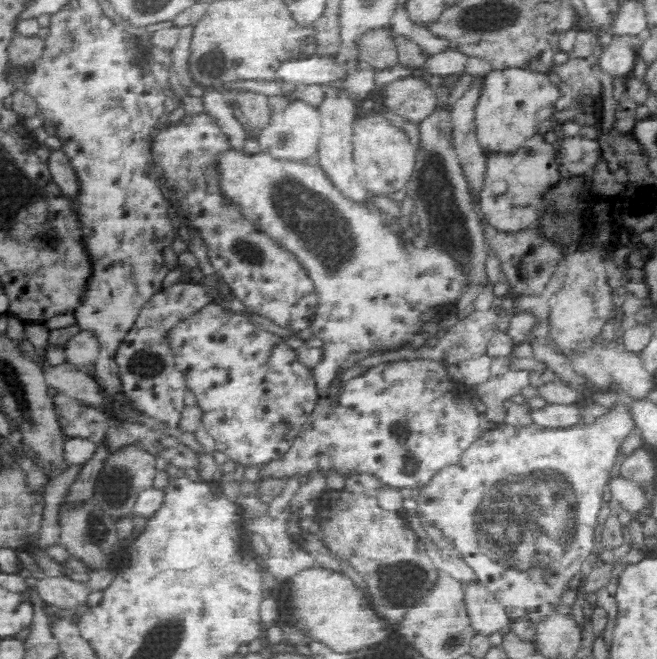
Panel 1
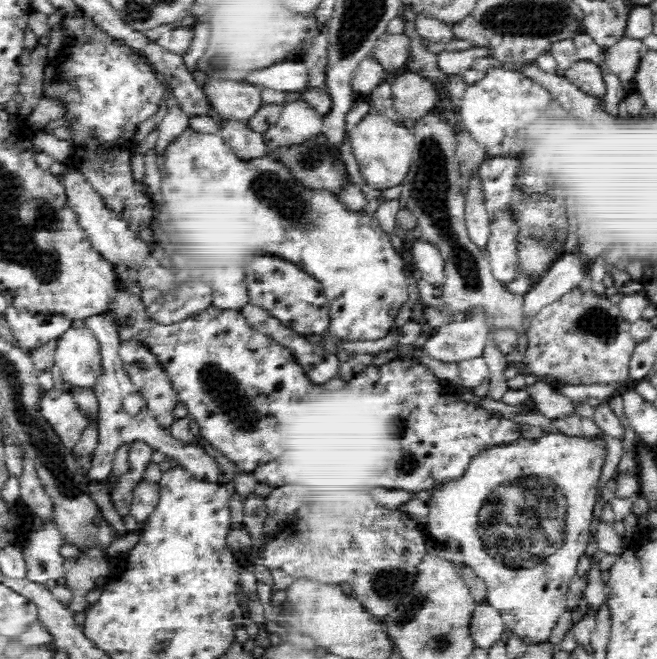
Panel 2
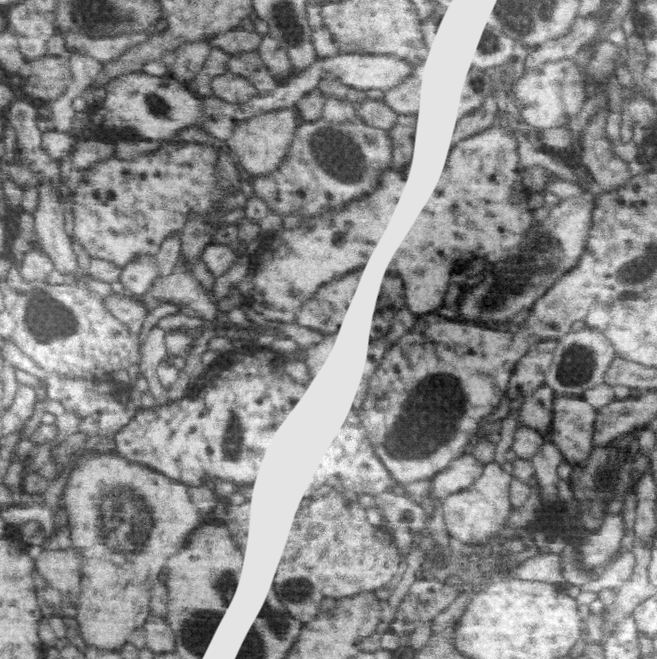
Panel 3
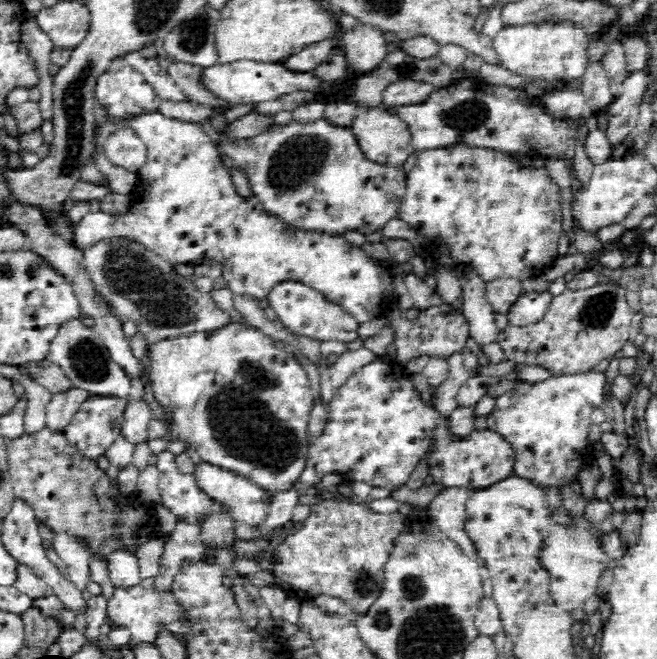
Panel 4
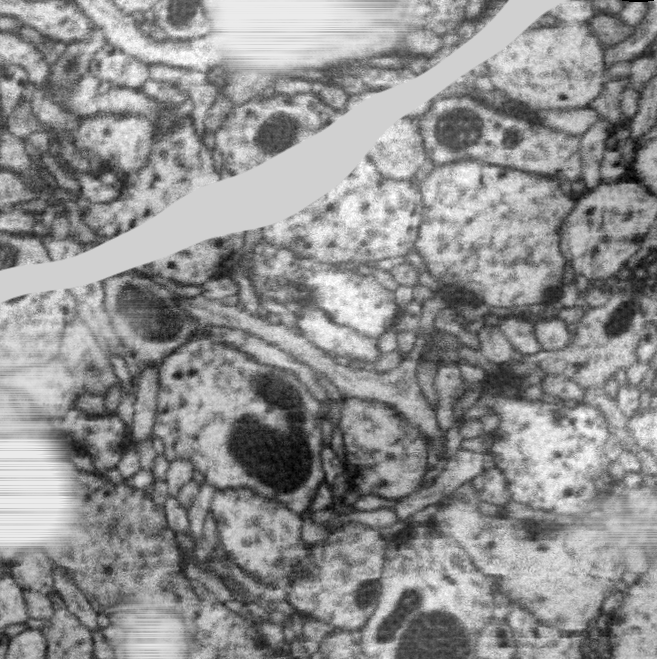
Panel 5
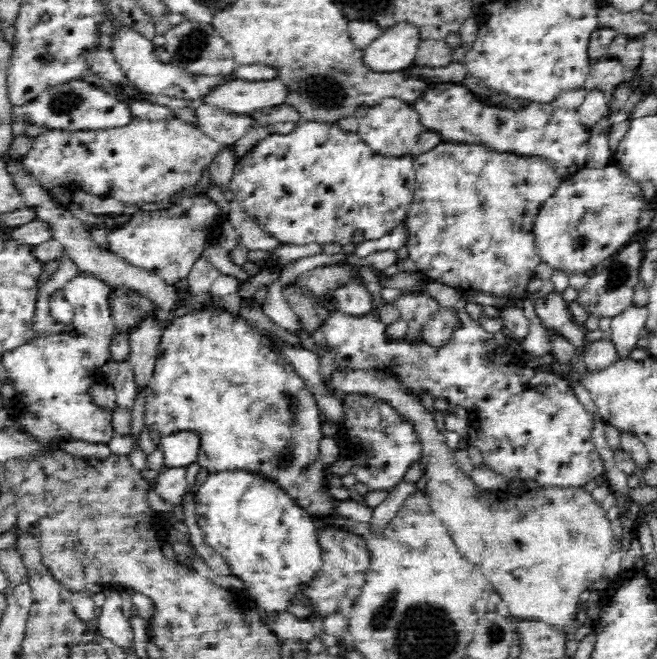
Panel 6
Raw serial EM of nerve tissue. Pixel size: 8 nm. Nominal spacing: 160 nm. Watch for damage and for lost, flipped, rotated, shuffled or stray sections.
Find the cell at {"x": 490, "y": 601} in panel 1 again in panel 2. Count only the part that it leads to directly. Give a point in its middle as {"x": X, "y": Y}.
{"x": 486, "y": 628}

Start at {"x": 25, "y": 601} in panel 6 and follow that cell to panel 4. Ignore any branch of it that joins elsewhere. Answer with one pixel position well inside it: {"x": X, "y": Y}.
{"x": 5, "y": 636}

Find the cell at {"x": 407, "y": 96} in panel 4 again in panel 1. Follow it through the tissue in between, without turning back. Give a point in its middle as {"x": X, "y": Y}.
{"x": 411, "y": 98}

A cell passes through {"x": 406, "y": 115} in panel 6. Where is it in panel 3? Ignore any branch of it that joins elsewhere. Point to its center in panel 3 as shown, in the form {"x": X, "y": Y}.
{"x": 258, "y": 144}

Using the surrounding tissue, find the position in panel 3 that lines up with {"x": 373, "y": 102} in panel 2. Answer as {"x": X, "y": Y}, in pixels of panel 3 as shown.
{"x": 270, "y": 98}

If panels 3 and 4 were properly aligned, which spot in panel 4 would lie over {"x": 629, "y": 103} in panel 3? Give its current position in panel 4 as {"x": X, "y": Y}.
{"x": 38, "y": 99}

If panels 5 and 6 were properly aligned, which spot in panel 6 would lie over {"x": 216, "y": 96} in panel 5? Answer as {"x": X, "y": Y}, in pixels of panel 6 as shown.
{"x": 232, "y": 126}

